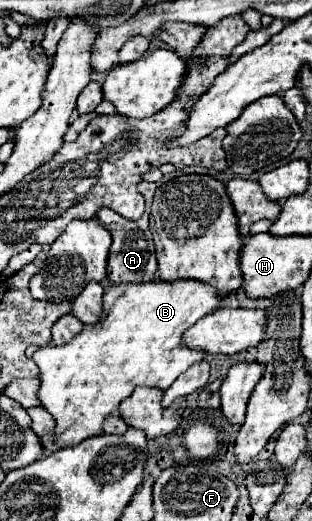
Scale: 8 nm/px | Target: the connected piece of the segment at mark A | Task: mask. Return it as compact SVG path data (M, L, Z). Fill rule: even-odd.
M141 182L141 194L145 198L145 214L137 222L129 222L123 216L117 216L115 212L109 212L109 208L101 208L97 214L97 220L111 232L113 244L109 252L109 266L107 266L107 280L111 284L121 284L121 282L153 282L157 280L157 260L155 260L155 246L149 230L149 208L153 194L157 190L157 184L153 182Z

